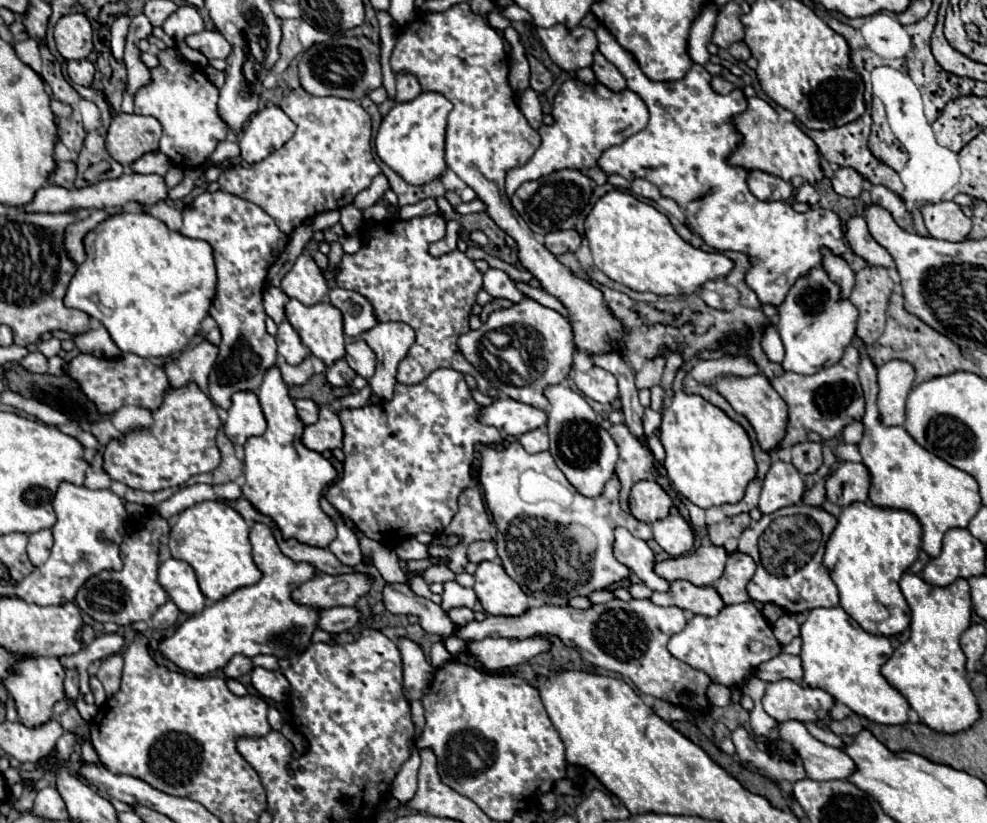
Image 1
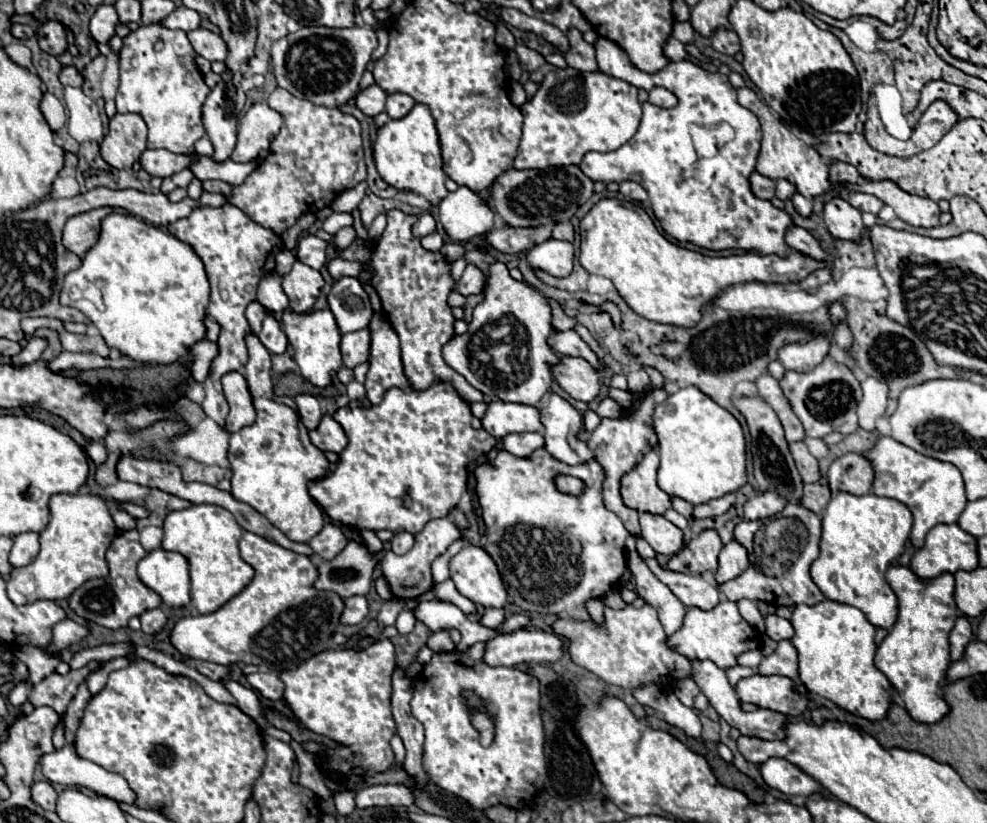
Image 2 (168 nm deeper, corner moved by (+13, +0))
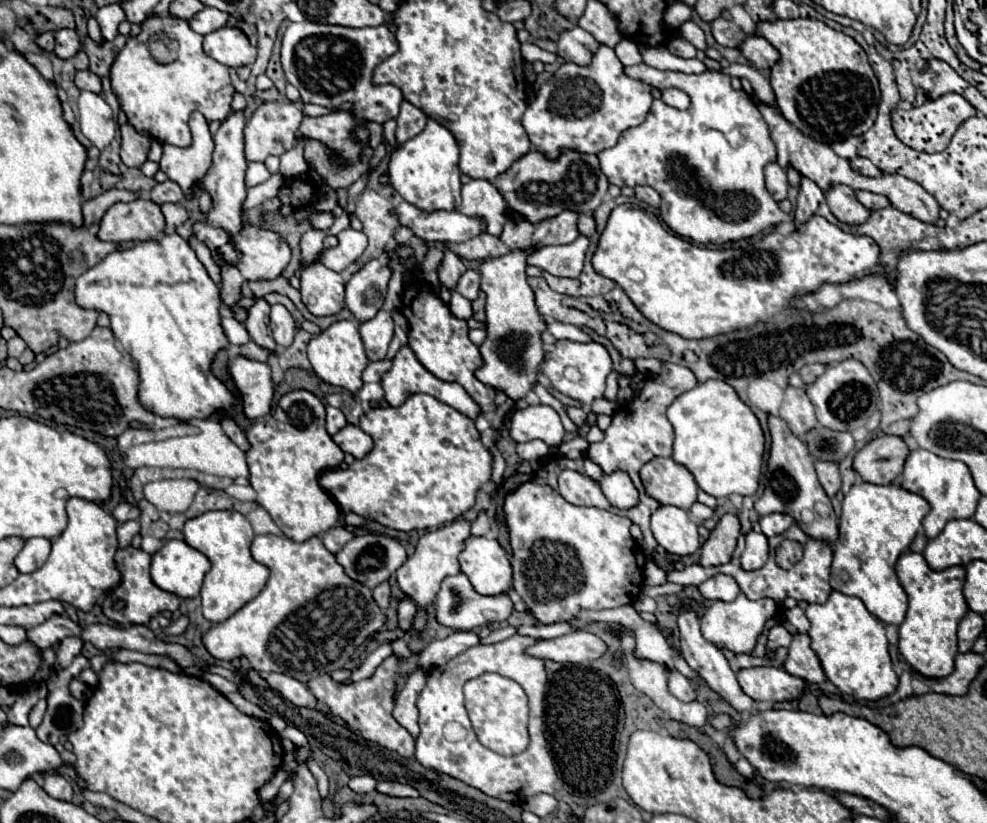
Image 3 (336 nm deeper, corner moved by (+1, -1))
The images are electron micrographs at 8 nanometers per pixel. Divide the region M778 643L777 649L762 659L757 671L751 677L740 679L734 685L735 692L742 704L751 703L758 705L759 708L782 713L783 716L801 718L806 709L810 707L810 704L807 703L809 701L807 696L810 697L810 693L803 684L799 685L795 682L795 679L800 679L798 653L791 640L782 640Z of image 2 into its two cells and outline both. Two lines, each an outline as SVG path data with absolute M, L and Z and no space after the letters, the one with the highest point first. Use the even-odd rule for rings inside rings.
M782 640L778 642L778 647L769 655L765 656L758 665L757 672L760 675L782 675L789 679L800 679L798 671L798 653L792 645L791 640Z
M756 671L751 677L740 679L734 688L742 704L758 705L783 716L801 718L810 707L807 703L807 696L810 697L808 689L782 675L760 675Z

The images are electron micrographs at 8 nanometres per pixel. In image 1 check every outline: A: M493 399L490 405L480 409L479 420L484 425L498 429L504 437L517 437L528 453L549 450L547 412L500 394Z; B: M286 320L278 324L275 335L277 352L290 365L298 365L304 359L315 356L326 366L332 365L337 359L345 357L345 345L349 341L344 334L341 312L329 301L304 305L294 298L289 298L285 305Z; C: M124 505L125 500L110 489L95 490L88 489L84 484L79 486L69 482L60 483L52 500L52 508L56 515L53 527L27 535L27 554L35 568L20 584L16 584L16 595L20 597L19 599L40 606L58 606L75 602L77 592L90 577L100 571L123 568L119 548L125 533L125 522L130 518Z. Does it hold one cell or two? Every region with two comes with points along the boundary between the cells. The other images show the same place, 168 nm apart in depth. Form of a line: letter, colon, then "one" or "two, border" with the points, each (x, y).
A: two, border (546, 426), (542, 425), (528, 430), (517, 438)
B: two, border (286, 319), (297, 332), (301, 342), (311, 355)
C: two, border (51, 528), (53, 542), (48, 558), (35, 567)

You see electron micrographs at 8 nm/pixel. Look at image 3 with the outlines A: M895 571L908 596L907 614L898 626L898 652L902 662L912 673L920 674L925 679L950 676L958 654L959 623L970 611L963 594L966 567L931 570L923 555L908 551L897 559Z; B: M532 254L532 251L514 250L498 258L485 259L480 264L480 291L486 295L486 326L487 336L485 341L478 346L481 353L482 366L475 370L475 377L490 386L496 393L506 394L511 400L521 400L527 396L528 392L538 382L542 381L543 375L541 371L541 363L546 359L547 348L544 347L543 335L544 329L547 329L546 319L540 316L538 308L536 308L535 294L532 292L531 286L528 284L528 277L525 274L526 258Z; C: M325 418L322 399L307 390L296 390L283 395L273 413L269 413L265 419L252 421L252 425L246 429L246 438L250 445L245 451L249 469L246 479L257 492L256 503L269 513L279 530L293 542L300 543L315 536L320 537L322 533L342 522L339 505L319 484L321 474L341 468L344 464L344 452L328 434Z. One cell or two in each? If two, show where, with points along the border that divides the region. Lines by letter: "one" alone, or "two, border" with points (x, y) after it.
A: one
B: one
C: one

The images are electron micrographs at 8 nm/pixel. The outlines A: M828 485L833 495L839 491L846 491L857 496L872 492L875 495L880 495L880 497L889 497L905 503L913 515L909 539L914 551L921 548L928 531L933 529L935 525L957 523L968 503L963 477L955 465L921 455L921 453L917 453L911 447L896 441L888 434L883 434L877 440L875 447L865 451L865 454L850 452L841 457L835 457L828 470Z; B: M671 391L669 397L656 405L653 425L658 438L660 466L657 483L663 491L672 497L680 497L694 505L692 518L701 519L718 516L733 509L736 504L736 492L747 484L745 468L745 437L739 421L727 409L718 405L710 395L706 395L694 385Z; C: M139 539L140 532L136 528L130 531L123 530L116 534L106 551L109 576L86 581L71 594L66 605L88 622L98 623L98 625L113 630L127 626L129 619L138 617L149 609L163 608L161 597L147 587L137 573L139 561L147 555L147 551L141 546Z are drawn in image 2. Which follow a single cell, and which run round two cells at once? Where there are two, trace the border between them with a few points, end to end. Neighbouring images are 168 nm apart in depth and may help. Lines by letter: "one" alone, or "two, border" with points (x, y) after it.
A: two, border (864, 454), (874, 473), (871, 485), (872, 491)
B: two, border (735, 492), (710, 498), (694, 506)
C: one

